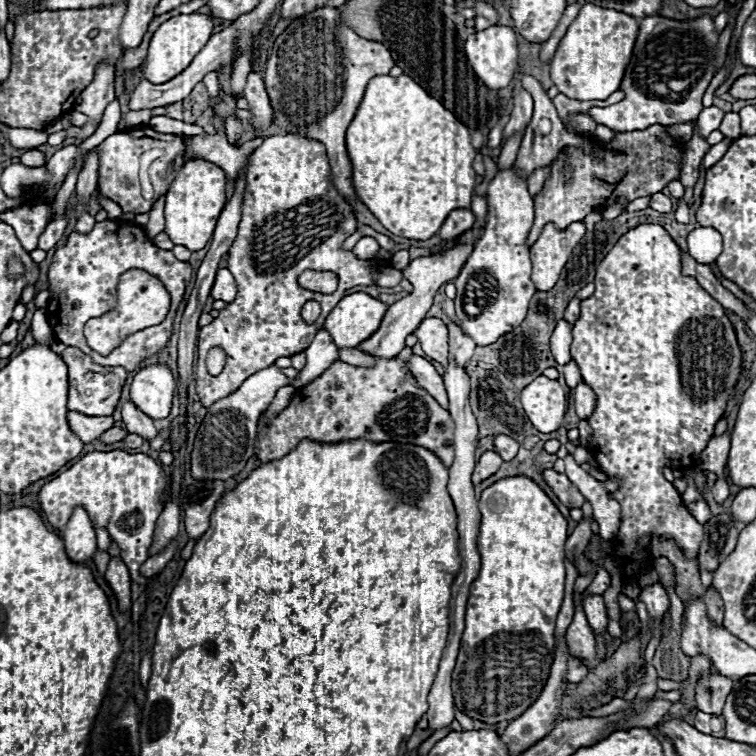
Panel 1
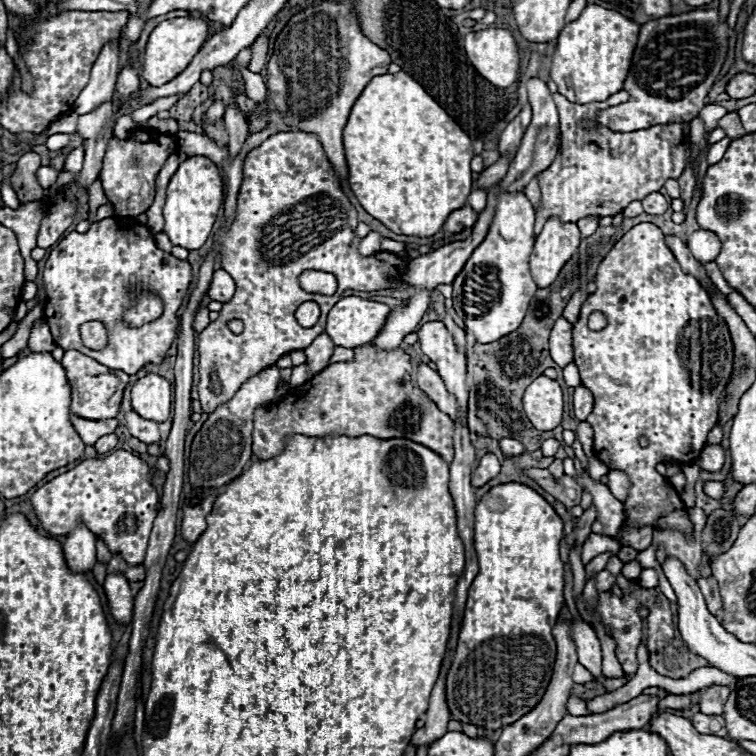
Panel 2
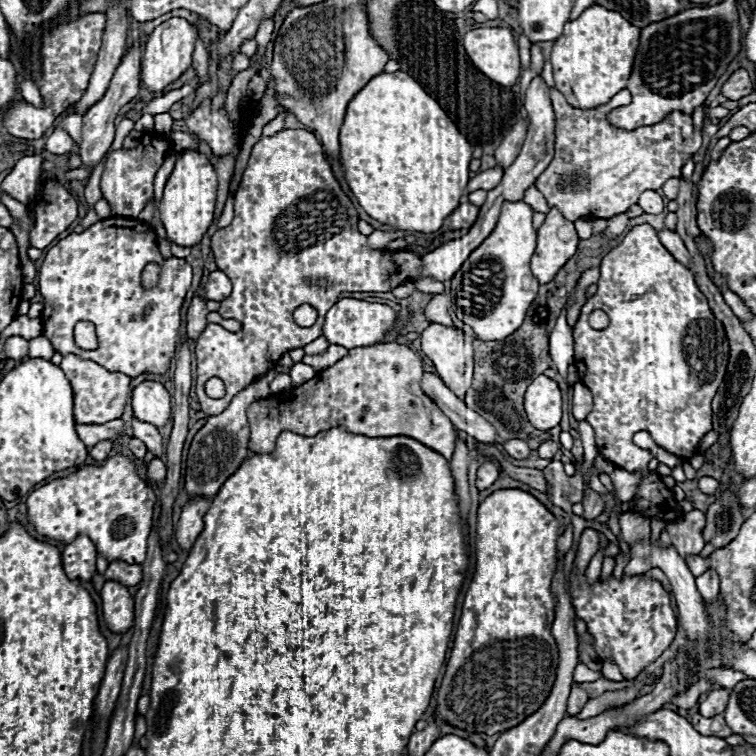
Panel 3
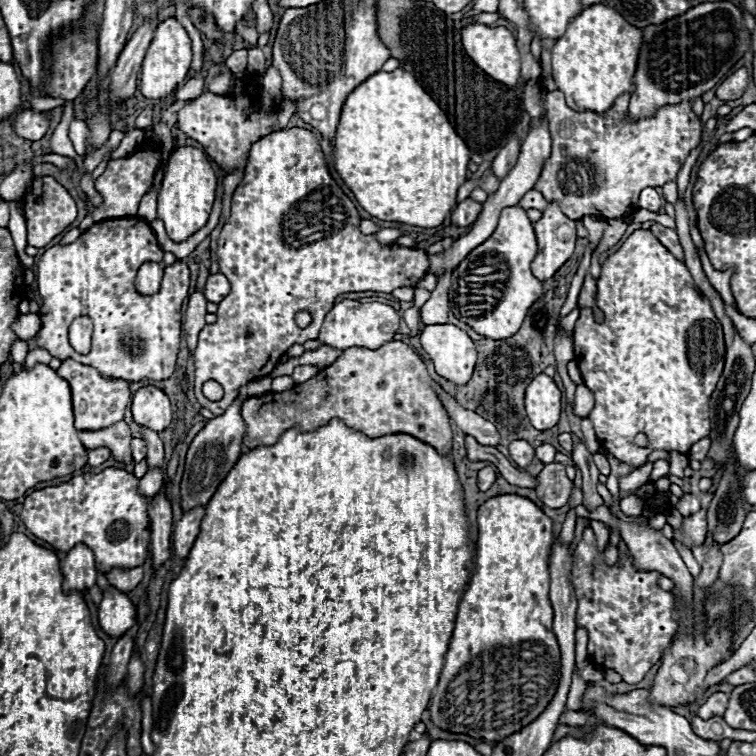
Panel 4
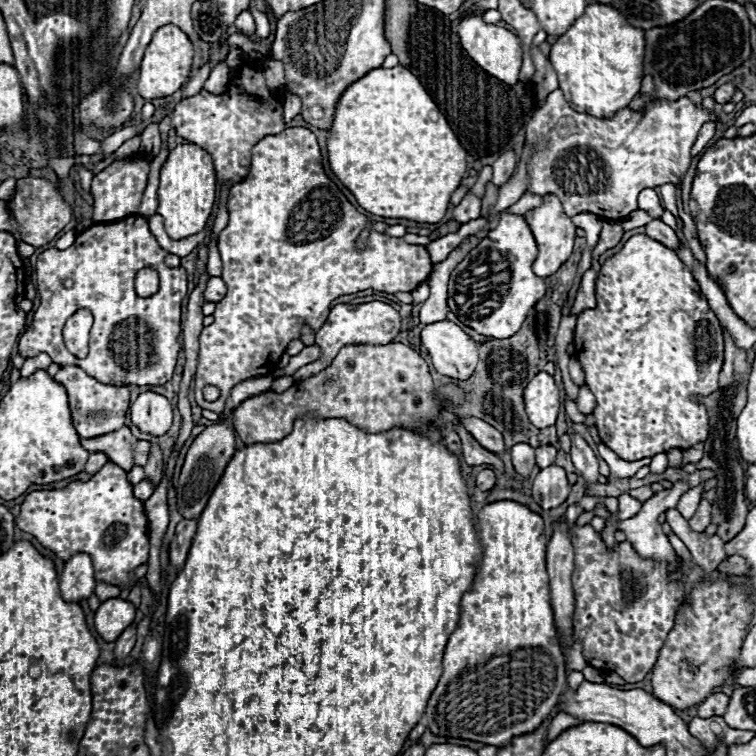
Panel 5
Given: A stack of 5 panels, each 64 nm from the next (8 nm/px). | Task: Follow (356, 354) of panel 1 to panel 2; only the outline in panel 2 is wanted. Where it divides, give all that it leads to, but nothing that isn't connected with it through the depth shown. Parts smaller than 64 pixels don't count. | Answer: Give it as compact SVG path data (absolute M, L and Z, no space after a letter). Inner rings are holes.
M336 346L336 348L332 350L332 356L330 356L328 364L334 364L334 362L344 362L344 360L352 360L352 356L354 356L354 352L352 352L350 348Z

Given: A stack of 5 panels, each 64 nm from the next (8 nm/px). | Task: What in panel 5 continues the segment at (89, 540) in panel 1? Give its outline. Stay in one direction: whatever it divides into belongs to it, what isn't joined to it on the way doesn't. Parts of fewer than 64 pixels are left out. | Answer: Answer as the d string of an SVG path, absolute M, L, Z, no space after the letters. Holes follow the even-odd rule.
M88 554L72 556L60 576L60 592L66 602L88 600L94 592L94 570Z

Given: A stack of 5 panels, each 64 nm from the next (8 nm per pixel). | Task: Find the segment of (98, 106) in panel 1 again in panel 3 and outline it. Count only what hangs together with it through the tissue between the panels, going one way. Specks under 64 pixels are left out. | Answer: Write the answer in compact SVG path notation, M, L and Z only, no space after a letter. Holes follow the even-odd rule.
M110 6L104 14L106 14L106 28L102 36L102 48L100 48L90 84L82 100L78 102L80 112L86 112L92 104L96 104L104 96L112 80L112 74L120 64L120 58L126 48L126 36L130 30L130 12L122 6Z

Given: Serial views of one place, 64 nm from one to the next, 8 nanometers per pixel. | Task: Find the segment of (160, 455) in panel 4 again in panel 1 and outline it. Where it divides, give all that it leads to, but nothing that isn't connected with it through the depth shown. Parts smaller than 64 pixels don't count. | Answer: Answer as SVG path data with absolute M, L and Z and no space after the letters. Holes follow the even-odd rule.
M126 402L122 408L122 418L126 424L126 430L130 434L136 434L144 440L152 440L158 436L158 430L154 428L152 420L148 420L148 416L144 416L132 402Z

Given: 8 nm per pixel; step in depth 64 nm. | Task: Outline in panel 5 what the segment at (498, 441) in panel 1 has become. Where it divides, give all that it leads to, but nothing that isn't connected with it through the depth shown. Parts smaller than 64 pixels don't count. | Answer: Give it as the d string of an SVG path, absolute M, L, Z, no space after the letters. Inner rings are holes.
M516 444L510 448L510 456L512 456L512 464L514 464L514 470L516 474L526 480L532 472L532 468L536 466L534 462L534 448L528 446L528 444Z

